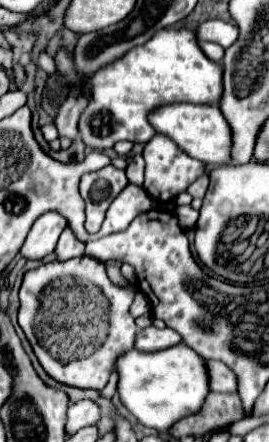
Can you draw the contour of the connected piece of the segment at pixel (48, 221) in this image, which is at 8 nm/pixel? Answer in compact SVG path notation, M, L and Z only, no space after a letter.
M57 213L41 215L33 223L33 227L21 247L21 257L29 259L29 261L39 261L39 259L47 257L49 253L53 253L63 229L65 229L65 221Z

